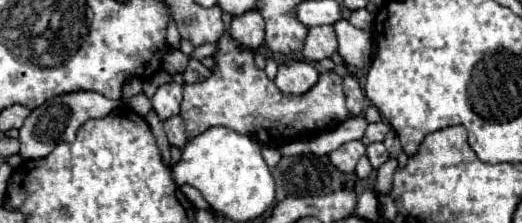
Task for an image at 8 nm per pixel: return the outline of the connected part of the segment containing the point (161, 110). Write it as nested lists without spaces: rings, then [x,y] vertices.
[[[176,82],[160,86],[152,96],[152,108],[162,122],[180,112],[180,102],[182,102],[182,86]]]

